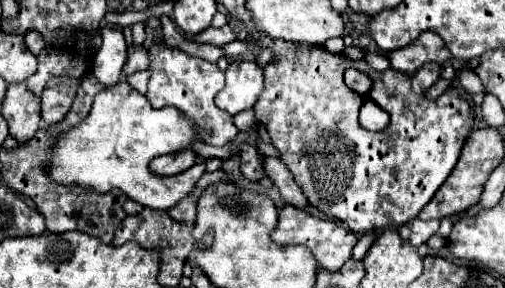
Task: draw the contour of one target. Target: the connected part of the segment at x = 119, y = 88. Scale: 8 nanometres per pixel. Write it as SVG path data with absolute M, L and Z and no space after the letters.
M121 79L111 89L103 89L93 97L93 107L81 123L53 135L45 173L61 185L79 185L97 193L119 189L143 207L167 211L195 189L197 179L205 173L205 163L197 163L181 175L171 177L151 173L149 163L163 153L191 147L191 141L197 137L193 123L175 111L175 107L153 109L145 95Z

